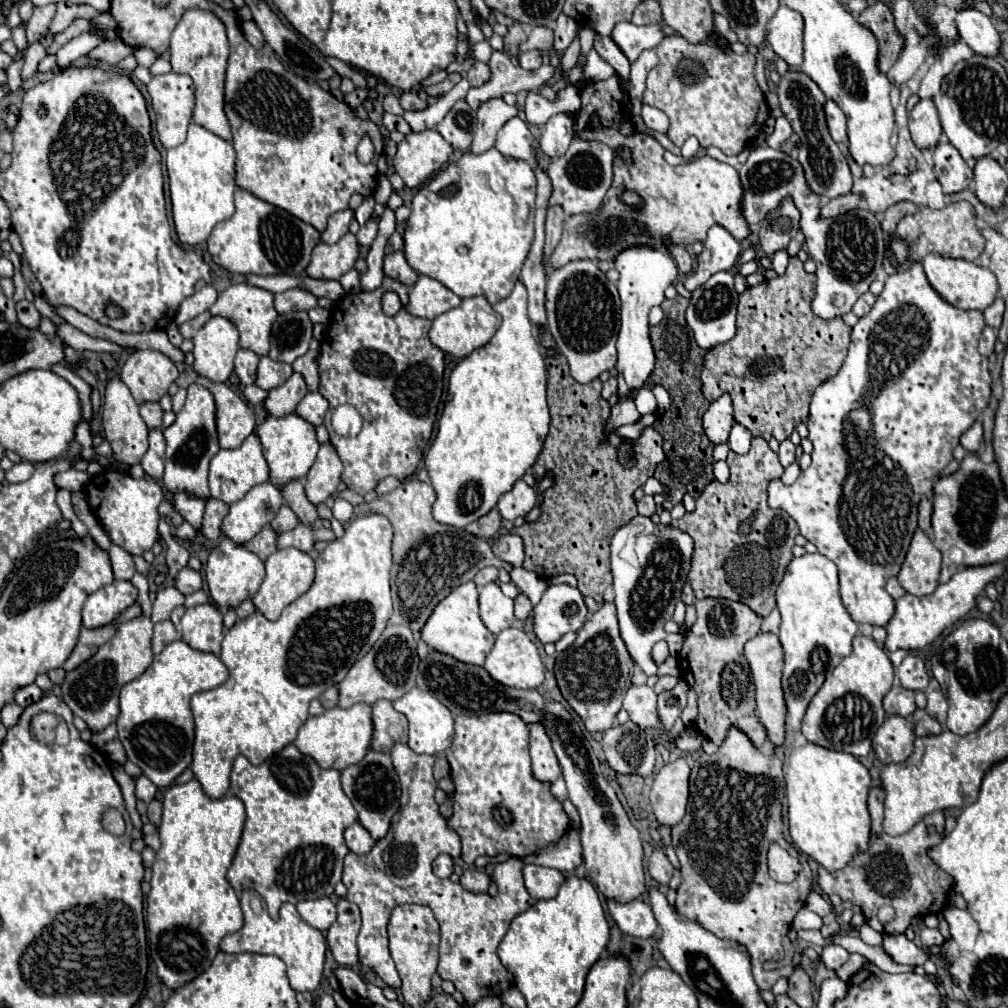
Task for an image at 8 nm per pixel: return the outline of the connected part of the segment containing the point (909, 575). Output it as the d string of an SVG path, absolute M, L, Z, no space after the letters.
M918 528L898 574L900 586L914 596L934 592L940 576L940 552L932 540Z

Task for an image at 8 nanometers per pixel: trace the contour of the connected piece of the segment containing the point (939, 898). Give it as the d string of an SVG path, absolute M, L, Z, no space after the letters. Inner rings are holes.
M874 786L868 794L868 812L872 818L872 832L870 832L870 846L866 852L860 852L846 864L846 868L828 872L826 868L818 868L818 886L824 894L838 894L842 900L848 900L862 908L862 914L866 922L882 932L882 934L902 934L914 916L926 916L926 914L938 914L944 912L948 906L948 896L952 892L952 876L946 874L942 868L938 868L930 856L928 850L938 846L942 842L942 834L928 834L928 826L918 822L910 832L902 836L888 836L882 830L882 818L884 818L884 788ZM880 906L892 906L894 908L894 920L892 924L882 924L876 918L876 912Z

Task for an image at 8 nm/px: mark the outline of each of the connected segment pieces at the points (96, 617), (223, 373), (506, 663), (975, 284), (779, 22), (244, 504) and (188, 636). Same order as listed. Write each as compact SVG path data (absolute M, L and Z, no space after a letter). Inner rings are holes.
M114 580L112 584L96 590L88 596L82 608L82 622L86 628L98 628L118 618L122 610L134 604L138 598L136 588L130 582Z
M212 316L194 336L194 370L214 382L226 382L234 370L238 330L224 316Z
M506 628L496 636L496 644L486 656L484 668L494 680L512 688L538 688L544 682L544 666L540 654L532 640L520 628Z
M928 254L922 258L922 266L924 272L932 284L932 288L952 306L962 308L962 310L984 310L986 306L990 306L998 294L998 282L996 276L986 270L976 266L974 262L962 260L962 258L946 258L946 256L938 256L938 254Z
M782 6L768 22L766 42L788 66L802 66L802 16Z
M270 482L258 484L242 500L230 506L230 512L222 522L222 532L230 540L244 544L274 520L280 506L280 490Z
M200 604L194 608L186 608L186 614L180 620L182 640L200 652L220 654L222 644L222 614L214 604Z

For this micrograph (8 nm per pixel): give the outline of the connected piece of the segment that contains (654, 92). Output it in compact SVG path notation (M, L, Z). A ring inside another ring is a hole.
M666 36L654 50L660 62L648 72L642 102L662 110L670 118L670 128L666 136L676 146L682 146L688 136L696 136L704 148L716 146L726 156L736 156L744 146L752 142L752 138L756 138L762 132L768 118L768 106L760 86L754 80L754 62L756 62L754 54L724 52L714 42L692 44L682 36Z

